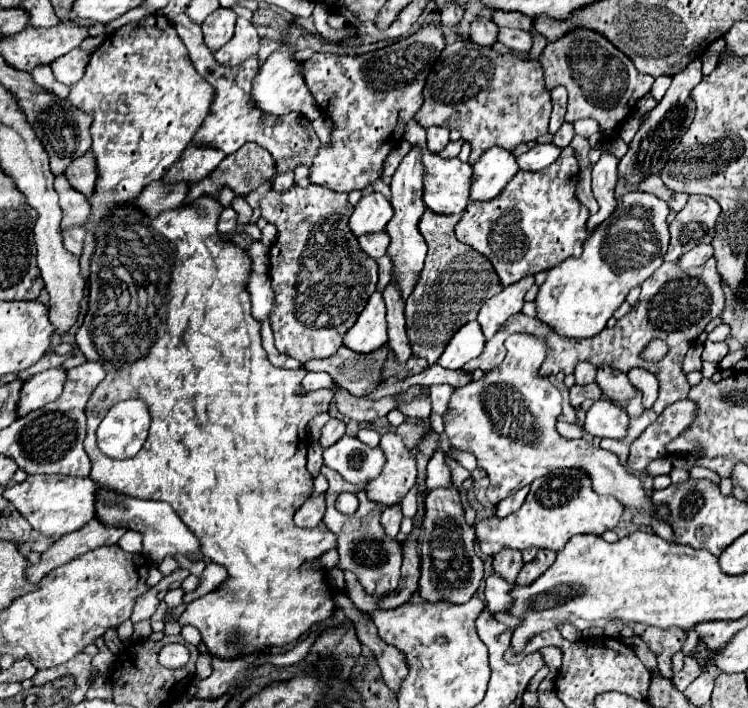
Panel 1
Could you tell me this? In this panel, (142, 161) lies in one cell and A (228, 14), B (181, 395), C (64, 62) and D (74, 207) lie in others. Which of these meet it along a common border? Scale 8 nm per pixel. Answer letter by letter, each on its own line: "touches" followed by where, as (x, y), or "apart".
A: apart
B: touches (111, 209)
C: touches (84, 71)
D: touches (90, 210)

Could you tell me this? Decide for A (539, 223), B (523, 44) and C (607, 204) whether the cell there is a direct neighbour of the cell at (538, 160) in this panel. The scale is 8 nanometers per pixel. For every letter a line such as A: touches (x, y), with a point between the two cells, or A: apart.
A: touches (544, 167)
B: apart
C: apart

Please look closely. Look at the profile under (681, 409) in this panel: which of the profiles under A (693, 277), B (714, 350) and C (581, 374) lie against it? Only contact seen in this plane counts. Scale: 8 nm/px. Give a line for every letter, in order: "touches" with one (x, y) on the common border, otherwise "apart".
A: touches (672, 403)
B: apart
C: apart

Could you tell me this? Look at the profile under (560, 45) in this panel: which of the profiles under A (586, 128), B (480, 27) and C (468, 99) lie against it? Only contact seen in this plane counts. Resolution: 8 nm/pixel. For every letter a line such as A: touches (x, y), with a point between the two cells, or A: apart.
A: touches (590, 118)
B: apart
C: touches (542, 67)

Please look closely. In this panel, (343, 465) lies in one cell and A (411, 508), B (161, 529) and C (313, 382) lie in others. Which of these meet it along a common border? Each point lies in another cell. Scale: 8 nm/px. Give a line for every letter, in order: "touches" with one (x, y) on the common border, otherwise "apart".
A: apart
B: apart
C: apart

